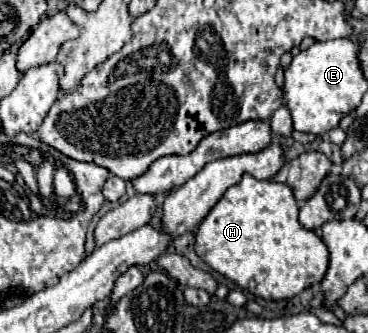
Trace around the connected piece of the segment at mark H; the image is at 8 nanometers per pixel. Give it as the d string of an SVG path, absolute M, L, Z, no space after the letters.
M244 175L238 185L232 185L222 199L210 209L196 229L196 253L218 273L240 285L242 289L270 299L292 299L306 287L320 283L328 269L328 249L312 229L304 229L298 221L298 205L288 185L274 181L260 181Z

